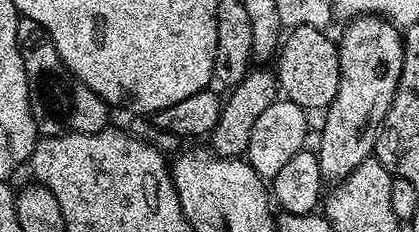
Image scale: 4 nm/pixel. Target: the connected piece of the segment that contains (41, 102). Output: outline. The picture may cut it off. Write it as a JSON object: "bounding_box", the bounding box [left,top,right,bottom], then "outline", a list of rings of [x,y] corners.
{"bounding_box":[17,16,110,136],"outline":[[[21,16],[17,21],[17,34],[21,46],[21,57],[25,63],[25,73],[29,79],[29,91],[33,105],[33,117],[48,135],[60,136],[63,132],[95,134],[110,127],[110,105],[106,104],[95,90],[88,88],[72,70],[59,58],[53,40],[43,26],[31,18]]]}

